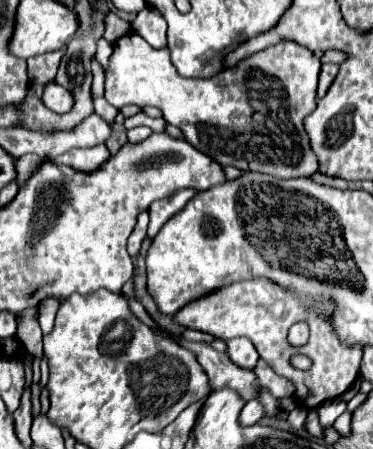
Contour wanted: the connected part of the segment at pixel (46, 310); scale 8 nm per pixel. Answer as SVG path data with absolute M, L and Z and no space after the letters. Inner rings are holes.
M47 296L47 300L43 300L43 304L39 304L39 326L41 326L43 334L49 334L51 332L53 320L55 320L55 314L57 314L61 302L63 300L59 300L59 298Z

